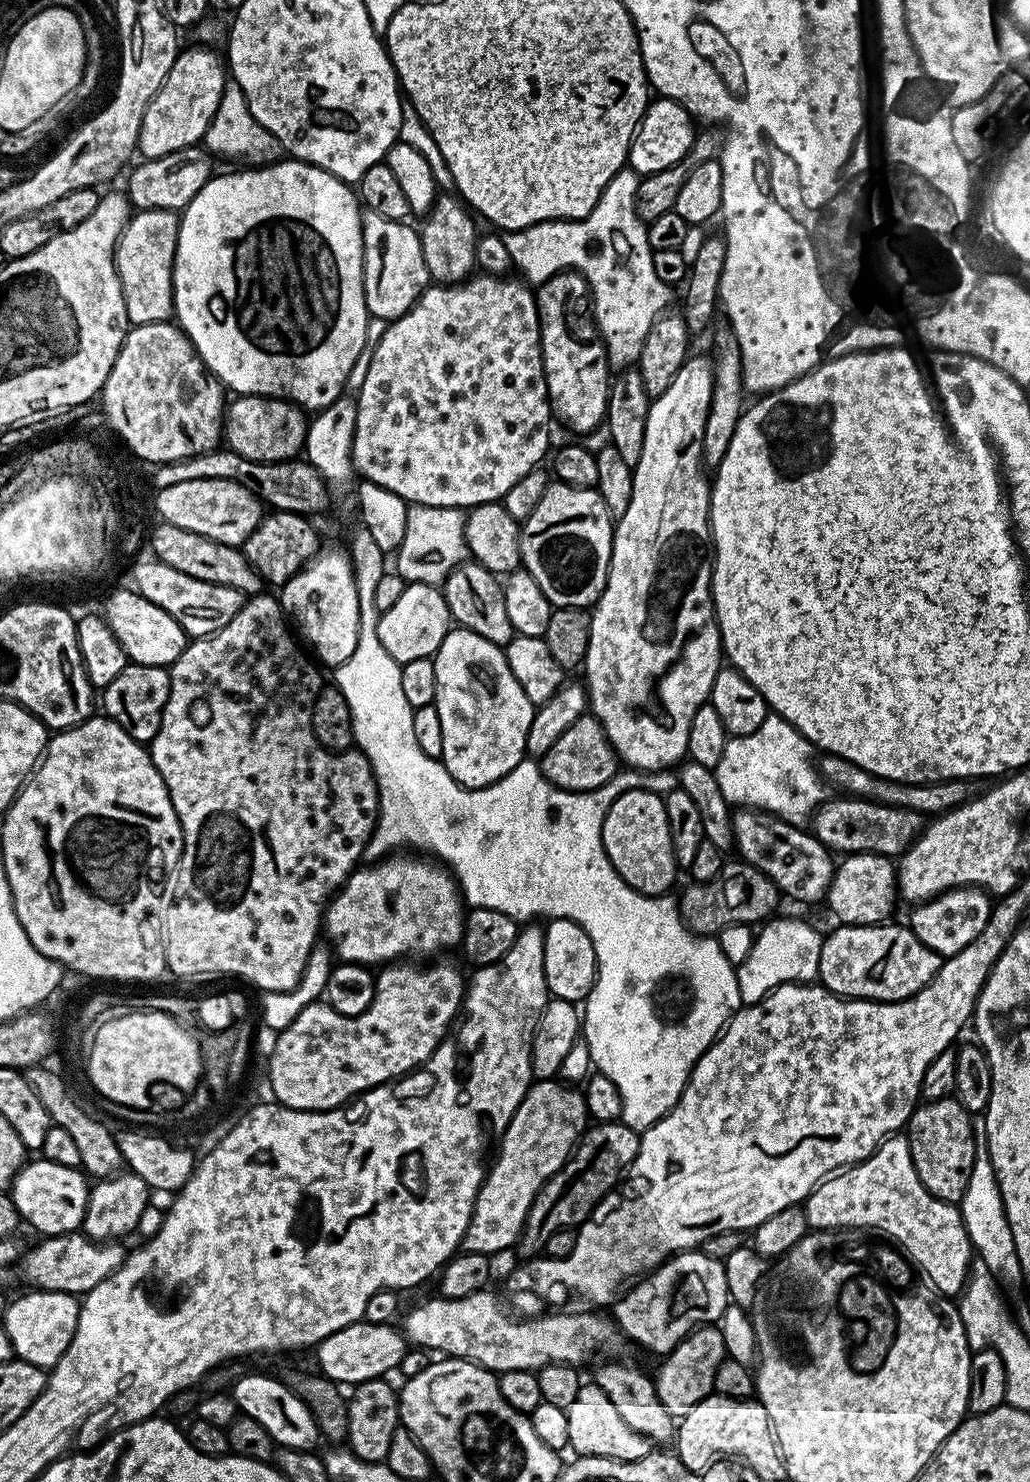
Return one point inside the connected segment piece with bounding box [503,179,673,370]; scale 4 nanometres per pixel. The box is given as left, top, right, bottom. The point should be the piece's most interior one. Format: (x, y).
(609, 248)

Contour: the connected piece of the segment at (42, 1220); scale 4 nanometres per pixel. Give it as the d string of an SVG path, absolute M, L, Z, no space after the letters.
M43 1158L25 1163L12 1180L10 1195L25 1225L37 1228L44 1236L61 1236L83 1225L90 1184L79 1167L59 1165Z

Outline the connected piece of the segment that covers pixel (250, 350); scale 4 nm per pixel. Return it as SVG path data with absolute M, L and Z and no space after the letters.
M284 158L274 164L248 166L240 171L244 172L228 172L225 176L213 175L212 179L206 182L206 186L202 186L202 190L194 194L194 202L182 209L172 272L174 320L180 331L188 337L188 341L196 347L196 352L208 371L229 393L241 396L274 396L277 400L291 400L293 404L315 414L341 396L345 391L344 383L351 378L360 355L362 360L369 347L370 313L364 297L362 205L357 193L343 180L318 166L306 164L303 160Z

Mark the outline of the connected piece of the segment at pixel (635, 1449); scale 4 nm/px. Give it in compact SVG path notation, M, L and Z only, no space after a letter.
M594 1382L581 1383L574 1402L566 1409L566 1422L570 1433L568 1448L576 1456L601 1456L611 1460L641 1460L653 1451L654 1445L638 1430L630 1430L630 1425L618 1415L614 1402L602 1394Z

